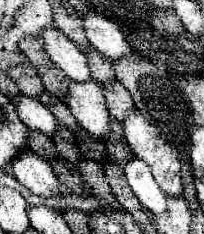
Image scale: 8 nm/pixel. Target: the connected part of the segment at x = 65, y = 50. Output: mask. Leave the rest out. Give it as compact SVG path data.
M55 27L45 29L41 33L41 41L43 41L43 47L45 47L47 55L51 57L51 61L69 79L73 79L73 81L87 81L87 79L91 79L85 53L73 41L69 41L59 29L55 29Z

